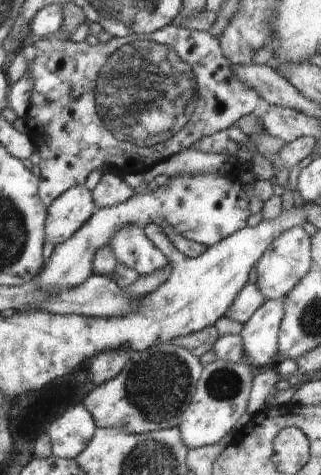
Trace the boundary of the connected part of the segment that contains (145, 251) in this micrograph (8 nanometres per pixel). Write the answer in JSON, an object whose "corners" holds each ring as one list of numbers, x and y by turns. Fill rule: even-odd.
{"corners":[[129,224,116,231,108,243,115,254,116,261,137,271,139,275,167,269,168,258,155,247,142,229]]}

